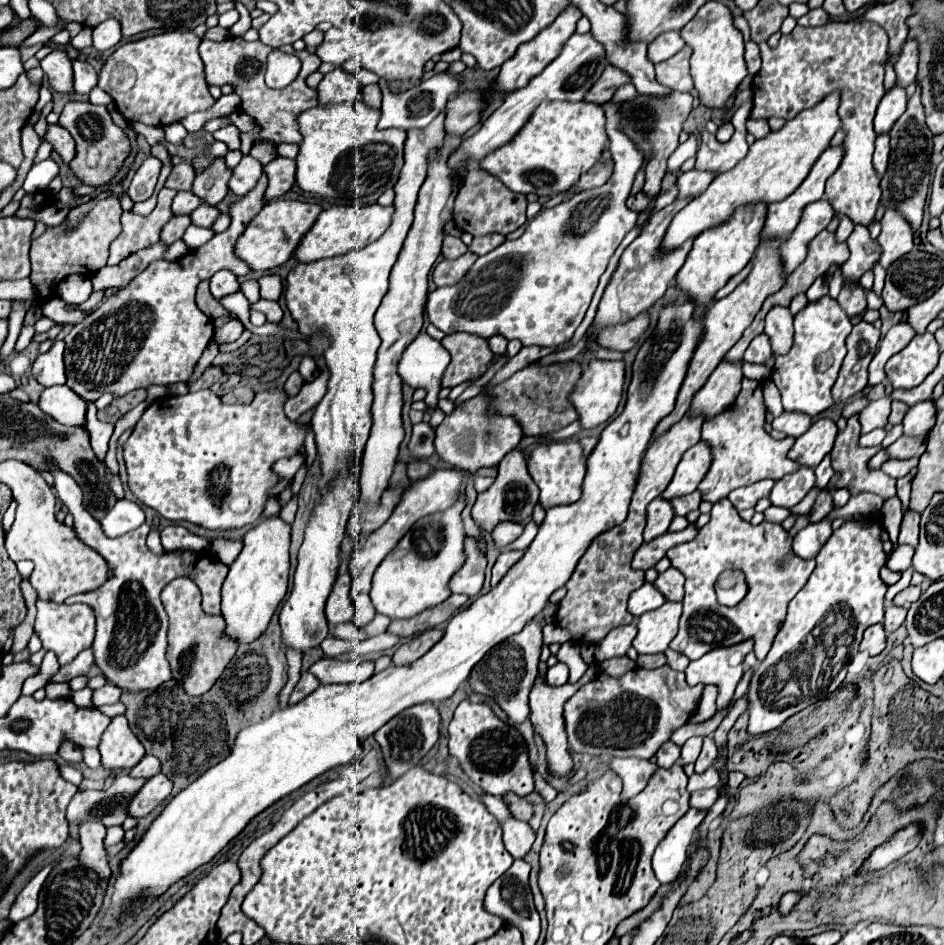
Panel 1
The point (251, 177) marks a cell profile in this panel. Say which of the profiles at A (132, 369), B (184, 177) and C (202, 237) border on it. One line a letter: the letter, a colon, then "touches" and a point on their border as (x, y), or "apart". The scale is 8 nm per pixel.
A: touches (254, 185)
B: apart
C: apart

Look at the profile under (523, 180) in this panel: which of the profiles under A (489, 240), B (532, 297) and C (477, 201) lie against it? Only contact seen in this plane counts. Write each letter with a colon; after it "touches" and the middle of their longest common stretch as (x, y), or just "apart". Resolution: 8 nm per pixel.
A: apart
B: touches (604, 125)
C: touches (500, 180)

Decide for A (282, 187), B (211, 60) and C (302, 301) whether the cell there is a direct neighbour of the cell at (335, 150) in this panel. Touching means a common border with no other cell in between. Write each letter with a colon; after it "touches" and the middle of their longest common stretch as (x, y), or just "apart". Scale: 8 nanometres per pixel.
A: touches (296, 171)
B: touches (297, 124)
C: touches (403, 159)

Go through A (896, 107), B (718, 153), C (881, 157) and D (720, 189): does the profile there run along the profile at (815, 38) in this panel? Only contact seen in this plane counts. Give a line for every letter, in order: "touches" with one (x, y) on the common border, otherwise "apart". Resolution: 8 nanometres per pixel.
A: touches (874, 116)
B: touches (751, 108)
C: touches (872, 159)
D: touches (817, 103)

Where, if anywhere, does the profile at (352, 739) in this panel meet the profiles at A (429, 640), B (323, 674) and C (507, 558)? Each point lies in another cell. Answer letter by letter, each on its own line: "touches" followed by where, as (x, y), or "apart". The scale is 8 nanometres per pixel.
A: touches (422, 655)
B: touches (347, 683)
C: touches (509, 569)

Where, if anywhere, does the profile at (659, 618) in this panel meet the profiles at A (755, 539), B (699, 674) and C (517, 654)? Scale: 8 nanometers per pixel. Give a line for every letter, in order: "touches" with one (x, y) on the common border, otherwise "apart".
A: touches (678, 623)
B: apart
C: apart

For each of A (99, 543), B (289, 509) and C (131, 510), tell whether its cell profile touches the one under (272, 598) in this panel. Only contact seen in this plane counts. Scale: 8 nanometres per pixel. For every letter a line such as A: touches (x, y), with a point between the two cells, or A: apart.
A: touches (221, 590)
B: touches (283, 520)
C: apart

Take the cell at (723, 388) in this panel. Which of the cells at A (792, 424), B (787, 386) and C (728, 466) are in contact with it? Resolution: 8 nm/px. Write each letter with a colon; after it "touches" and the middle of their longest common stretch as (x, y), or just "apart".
A: apart
B: apart
C: touches (731, 404)

